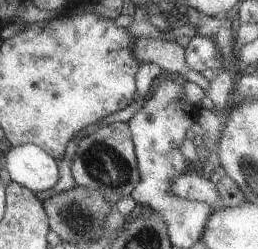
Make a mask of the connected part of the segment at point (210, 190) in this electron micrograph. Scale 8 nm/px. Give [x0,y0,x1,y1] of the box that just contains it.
[174,172,222,208]

